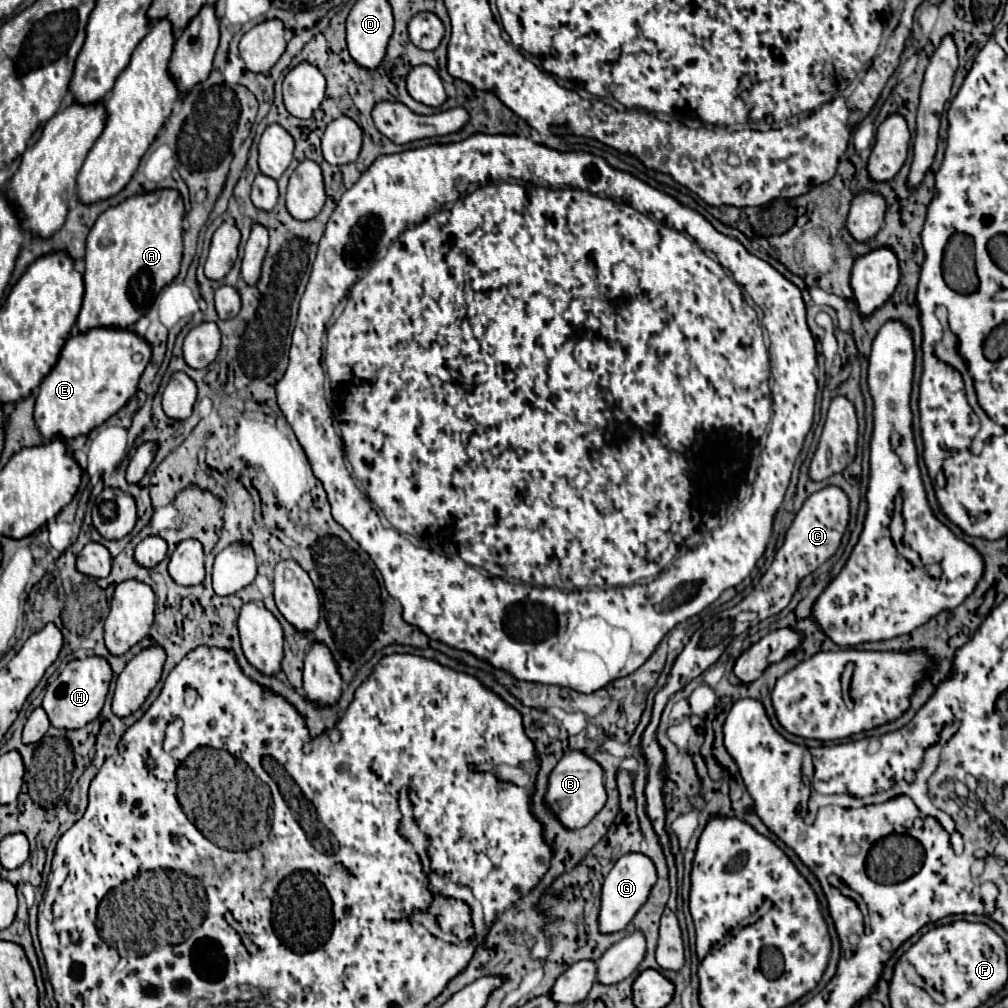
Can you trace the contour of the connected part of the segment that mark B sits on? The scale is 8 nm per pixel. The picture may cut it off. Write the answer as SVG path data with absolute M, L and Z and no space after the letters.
M569 752L565 754L555 770L549 774L547 792L545 792L545 806L549 812L557 816L557 820L567 830L579 830L591 822L591 818L603 808L607 800L603 788L603 770L597 762L589 760L583 752Z

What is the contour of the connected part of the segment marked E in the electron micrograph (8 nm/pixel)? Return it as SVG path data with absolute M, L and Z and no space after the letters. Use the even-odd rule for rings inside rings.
M91 328L89 332L71 334L51 368L51 372L43 378L37 390L37 404L35 404L35 422L45 440L61 434L63 438L75 438L81 434L89 434L95 426L103 424L107 418L117 414L137 392L139 378L147 364L151 362L153 346L139 336L137 332L123 330L123 328Z

